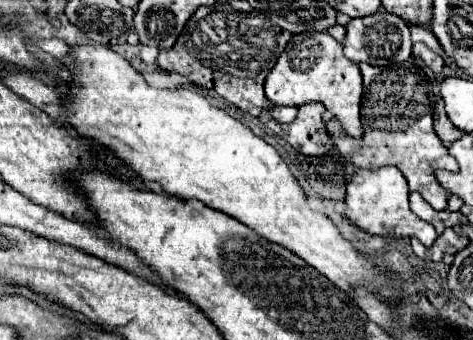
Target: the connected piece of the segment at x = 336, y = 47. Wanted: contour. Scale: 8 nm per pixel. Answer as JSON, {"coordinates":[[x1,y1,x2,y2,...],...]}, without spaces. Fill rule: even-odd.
{"coordinates":[[301,32,293,34,289,44,285,46,283,54,279,56,277,64,269,72,265,80,265,96,279,106,301,106,307,102,321,102,333,116,341,122,343,130,359,138,363,134,361,128,361,104,363,94,363,80,359,66,345,58,343,46,335,42,329,32]]}

